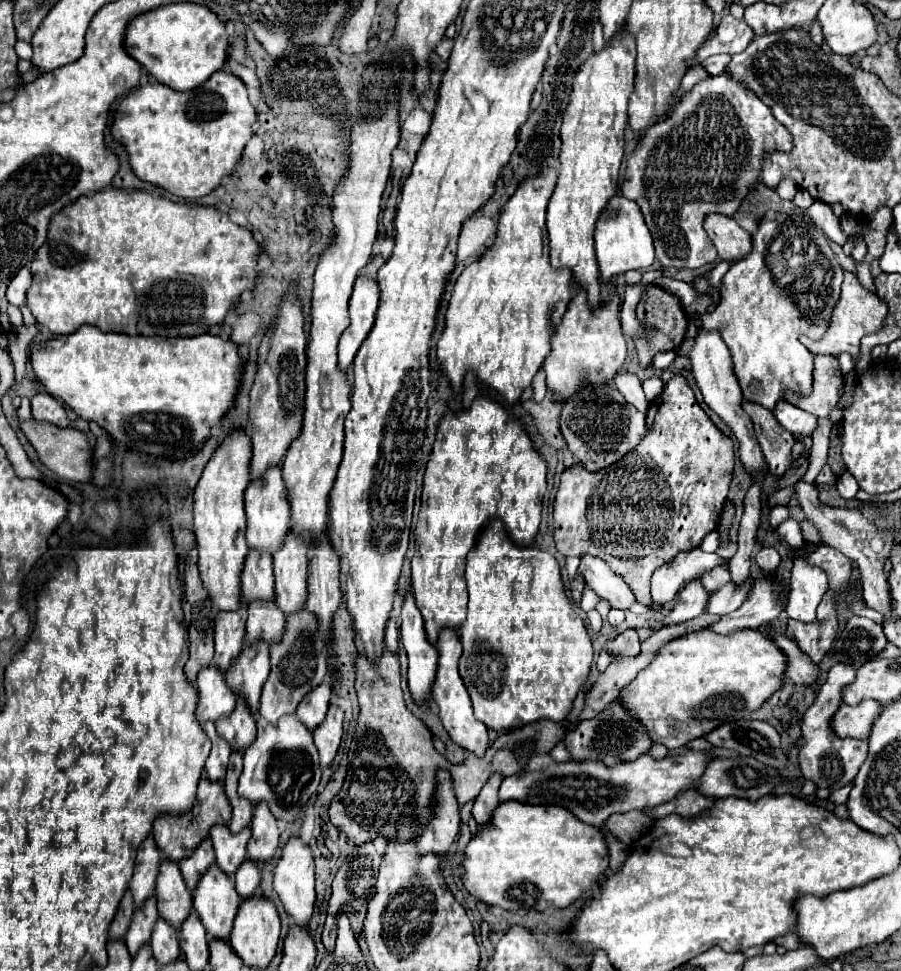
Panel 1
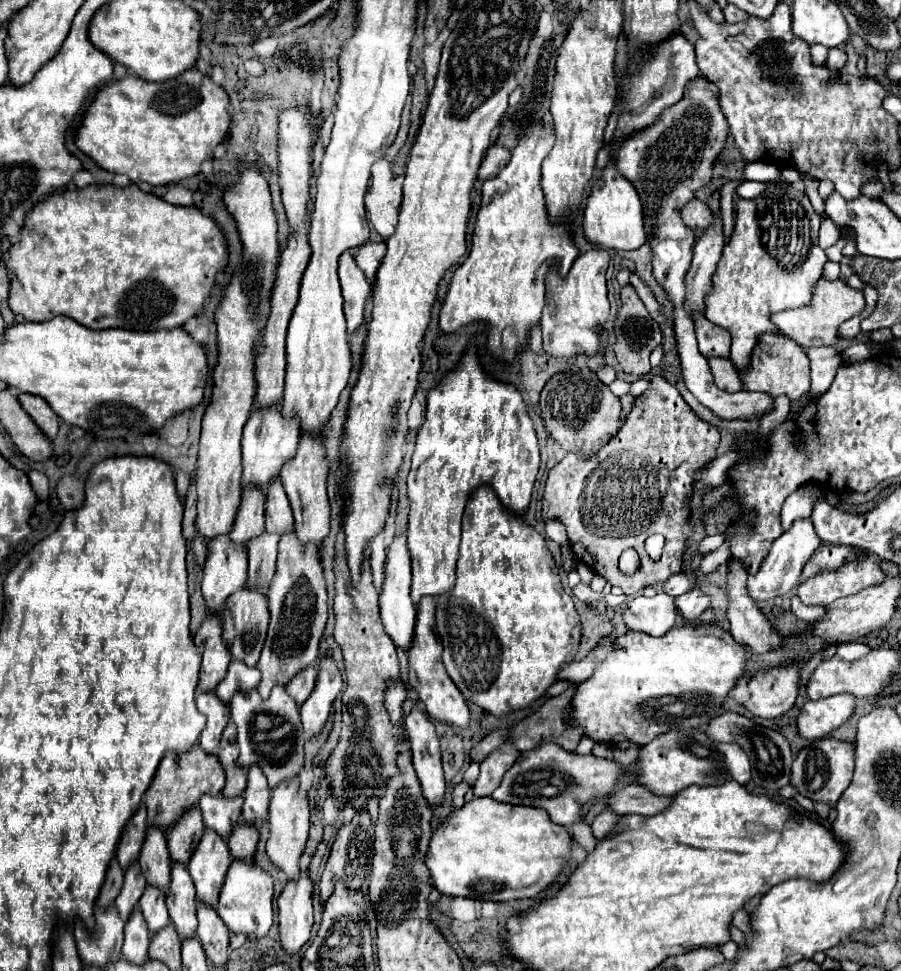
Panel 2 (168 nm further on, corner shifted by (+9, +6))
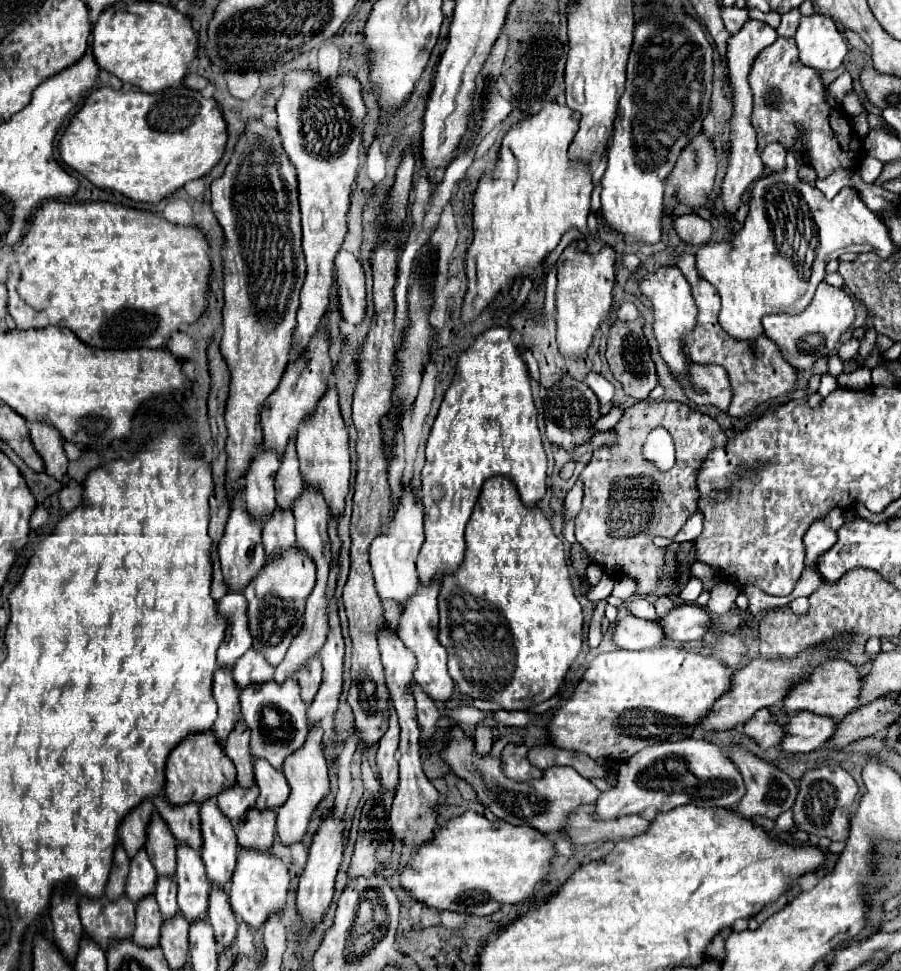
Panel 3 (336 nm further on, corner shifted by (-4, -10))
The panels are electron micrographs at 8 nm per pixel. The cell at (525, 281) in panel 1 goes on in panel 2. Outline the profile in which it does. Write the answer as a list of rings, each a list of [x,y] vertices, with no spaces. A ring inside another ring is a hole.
[[[533,122],[523,130],[519,136],[517,146],[513,148],[509,164],[495,176],[483,182],[483,192],[481,192],[481,208],[477,214],[475,230],[473,230],[473,240],[471,240],[471,252],[467,260],[455,270],[449,292],[445,296],[443,308],[441,308],[441,318],[439,318],[439,328],[441,332],[457,332],[457,328],[473,322],[473,320],[487,320],[489,326],[489,350],[491,354],[503,358],[503,360],[513,360],[517,355],[517,349],[524,346],[529,338],[529,328],[539,322],[541,318],[541,308],[545,304],[545,298],[539,298],[537,294],[537,284],[535,284],[535,272],[539,266],[547,260],[559,258],[559,272],[567,274],[569,266],[579,254],[579,248],[575,246],[573,232],[569,228],[569,222],[551,222],[547,214],[547,204],[541,188],[541,162],[549,154],[555,142],[555,132],[551,126],[545,126],[543,122]]]

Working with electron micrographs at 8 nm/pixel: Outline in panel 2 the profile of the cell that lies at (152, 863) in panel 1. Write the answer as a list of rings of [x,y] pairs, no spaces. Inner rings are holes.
[[[141,804],[141,808],[137,808],[137,812],[133,814],[133,820],[125,824],[125,832],[117,846],[117,860],[123,870],[139,856],[139,850],[145,840],[145,832],[147,832],[147,812],[145,812],[145,804]]]

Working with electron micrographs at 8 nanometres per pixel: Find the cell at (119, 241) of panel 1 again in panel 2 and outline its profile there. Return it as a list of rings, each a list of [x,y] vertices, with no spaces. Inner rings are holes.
[[[105,184],[101,188],[97,186],[85,186],[85,188],[67,188],[59,194],[49,196],[47,200],[43,200],[41,204],[37,204],[33,208],[33,212],[25,218],[25,224],[21,226],[19,238],[17,242],[9,248],[9,258],[7,258],[7,272],[9,272],[9,308],[13,310],[13,314],[23,316],[25,320],[35,320],[35,322],[43,322],[43,320],[51,320],[57,314],[61,316],[69,316],[73,320],[77,320],[79,324],[93,328],[93,330],[105,330],[105,328],[129,328],[129,324],[133,322],[133,318],[129,318],[129,310],[135,308],[135,330],[171,330],[171,328],[179,328],[185,320],[193,318],[199,308],[203,306],[203,300],[209,296],[209,290],[215,282],[217,272],[221,272],[227,264],[227,242],[223,232],[217,228],[217,224],[213,222],[211,216],[203,214],[201,210],[197,210],[195,206],[173,206],[165,200],[161,200],[155,194],[145,194],[143,190],[139,190],[139,186],[131,184],[125,188],[117,188],[113,184]]]

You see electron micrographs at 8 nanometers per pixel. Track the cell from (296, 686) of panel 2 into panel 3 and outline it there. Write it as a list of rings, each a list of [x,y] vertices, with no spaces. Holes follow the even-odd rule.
[[[320,656],[310,660],[310,664],[306,664],[306,668],[302,668],[302,672],[298,672],[296,680],[300,684],[300,696],[302,696],[304,704],[310,706],[314,702],[318,690],[320,690],[320,684],[322,684],[322,662],[320,662]]]

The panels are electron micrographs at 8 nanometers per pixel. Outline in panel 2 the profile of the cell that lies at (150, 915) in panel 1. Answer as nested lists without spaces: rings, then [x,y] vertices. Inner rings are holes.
[[[135,860],[127,870],[125,870],[125,880],[123,880],[123,888],[115,900],[115,906],[121,914],[123,920],[127,920],[135,908],[135,904],[139,902],[143,890],[145,890],[147,882],[145,882],[145,876],[139,868],[139,862]]]

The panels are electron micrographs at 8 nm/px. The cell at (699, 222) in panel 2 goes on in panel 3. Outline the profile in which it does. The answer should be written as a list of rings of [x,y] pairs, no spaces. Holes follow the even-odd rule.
[[[684,214],[678,216],[676,224],[674,224],[678,236],[694,246],[704,246],[712,240],[712,226],[708,220],[700,218],[698,214]]]

